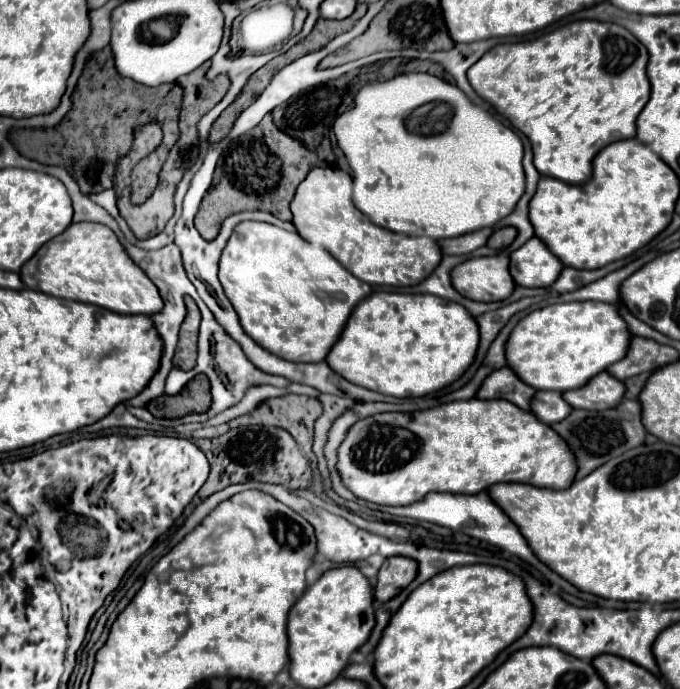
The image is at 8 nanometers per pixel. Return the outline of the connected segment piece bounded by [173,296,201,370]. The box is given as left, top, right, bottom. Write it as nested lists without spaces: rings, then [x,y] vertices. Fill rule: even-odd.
[[[185,296],[185,304],[187,304],[187,318],[179,332],[179,344],[175,350],[173,364],[181,370],[191,370],[197,358],[197,332],[199,332],[201,312],[191,296]]]

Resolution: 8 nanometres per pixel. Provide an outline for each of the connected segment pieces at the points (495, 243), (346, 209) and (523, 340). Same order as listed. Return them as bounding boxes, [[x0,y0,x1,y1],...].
[[489,226,517,250],[291,168,441,286],[509,302,631,390]]

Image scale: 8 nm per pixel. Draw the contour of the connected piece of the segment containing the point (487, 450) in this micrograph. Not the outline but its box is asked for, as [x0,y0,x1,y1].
[337,400,577,506]

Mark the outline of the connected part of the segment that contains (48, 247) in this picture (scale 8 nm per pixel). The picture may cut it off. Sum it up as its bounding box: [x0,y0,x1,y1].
[21,222,163,314]

